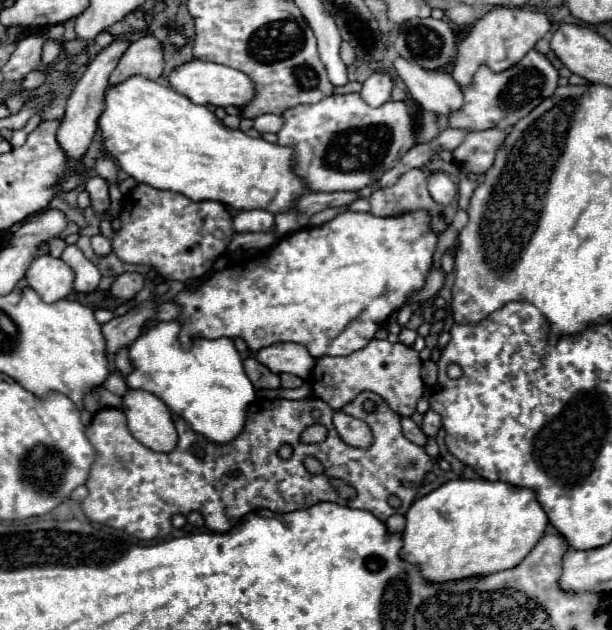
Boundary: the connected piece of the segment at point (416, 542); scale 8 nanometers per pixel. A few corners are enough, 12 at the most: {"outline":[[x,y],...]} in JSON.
{"outline":[[454,479],[406,513],[428,583],[518,565],[548,517],[532,489]]}

